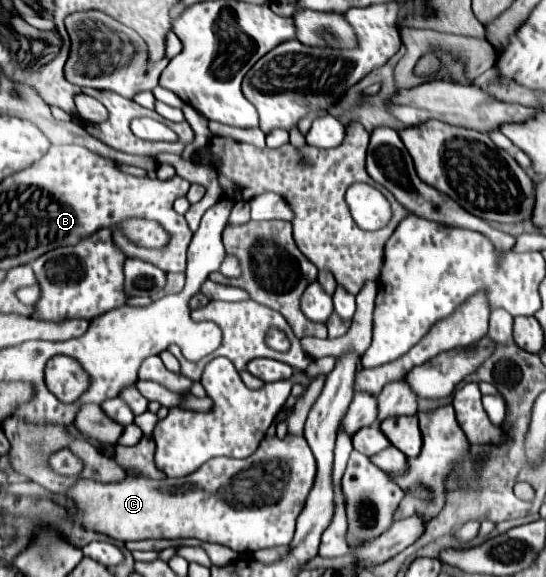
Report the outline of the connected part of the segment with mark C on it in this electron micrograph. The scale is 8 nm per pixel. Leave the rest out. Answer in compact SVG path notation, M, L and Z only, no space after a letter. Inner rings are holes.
M287 434L283 440L265 438L259 450L245 458L213 458L185 478L125 478L117 484L79 480L69 498L85 510L75 522L115 540L147 538L199 538L223 544L235 552L251 554L259 548L287 546L295 520L305 508L317 474L315 458L303 436Z

